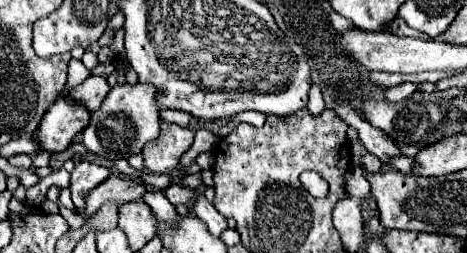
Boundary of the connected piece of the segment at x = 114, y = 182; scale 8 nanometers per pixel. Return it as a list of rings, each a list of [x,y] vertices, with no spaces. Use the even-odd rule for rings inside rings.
[[[110,175],[102,185],[98,185],[90,197],[86,197],[86,209],[78,211],[84,219],[92,217],[102,203],[106,201],[118,201],[118,203],[128,203],[128,201],[138,201],[146,193],[146,185],[138,183],[130,177],[120,177],[120,175]]]

